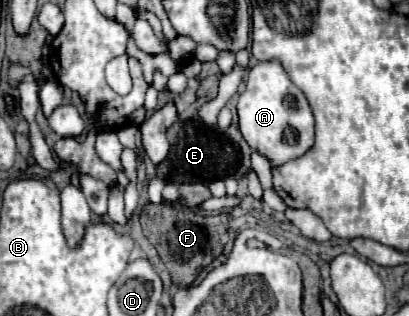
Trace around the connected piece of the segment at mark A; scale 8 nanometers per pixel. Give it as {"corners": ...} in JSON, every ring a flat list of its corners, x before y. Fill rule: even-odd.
{"corners":[[260,61,248,71,246,91,238,99,238,117,240,131,248,145,268,157,274,165,300,157,314,143,314,117,310,105,278,61],[286,97,294,99,294,107,286,107],[286,127,294,127,294,131,298,131,298,143,286,143]]}

